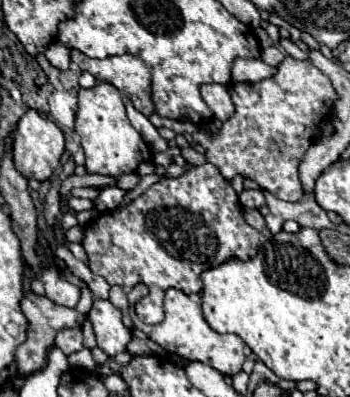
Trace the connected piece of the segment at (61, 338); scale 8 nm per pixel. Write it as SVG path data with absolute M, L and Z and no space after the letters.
M64 328L56 334L54 338L54 346L60 348L66 356L72 354L72 352L78 352L82 350L82 330L80 328Z

